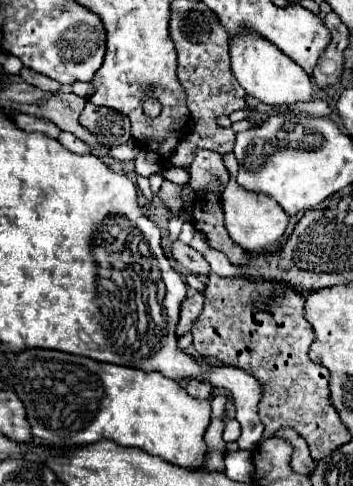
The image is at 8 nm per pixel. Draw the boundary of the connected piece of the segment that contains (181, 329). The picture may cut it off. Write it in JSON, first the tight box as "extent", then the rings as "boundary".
{"extent":[177,292,203,338],"boundary":[[[189,292],[185,302],[181,304],[181,318],[179,318],[179,324],[177,324],[177,338],[191,332],[193,322],[201,314],[201,310],[203,310],[203,296],[197,294],[197,292]]]}

